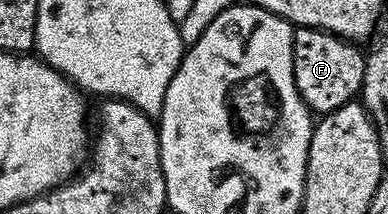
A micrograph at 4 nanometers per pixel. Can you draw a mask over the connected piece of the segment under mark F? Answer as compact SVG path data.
M298 27L294 32L294 80L300 97L307 107L314 113L334 111L351 102L362 90L362 78L364 77L365 54L353 47L353 42L339 37L329 31L323 31L317 27Z

